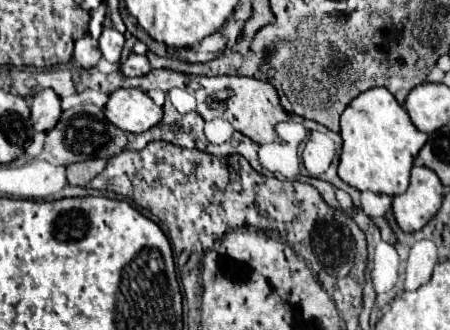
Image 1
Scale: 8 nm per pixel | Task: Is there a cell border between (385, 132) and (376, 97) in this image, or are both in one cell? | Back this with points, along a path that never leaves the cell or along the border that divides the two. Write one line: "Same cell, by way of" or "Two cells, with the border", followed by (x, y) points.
Same cell, by way of (377, 117)

